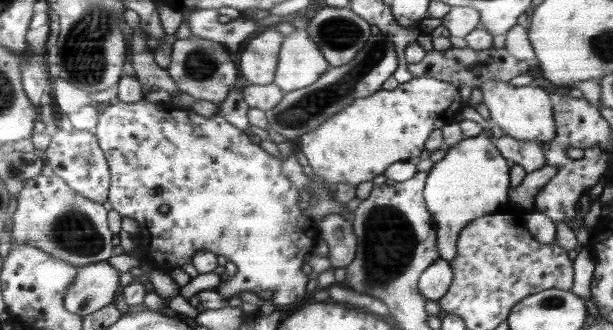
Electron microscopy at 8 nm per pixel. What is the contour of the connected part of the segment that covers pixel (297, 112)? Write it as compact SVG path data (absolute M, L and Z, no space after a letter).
M382 33L372 35L352 61L325 71L325 74L309 87L285 93L278 106L265 112L268 128L283 135L287 141L298 139L309 131L317 130L321 124L351 106L356 99L379 92L383 89L383 84L393 77L398 67L398 49L389 37Z

